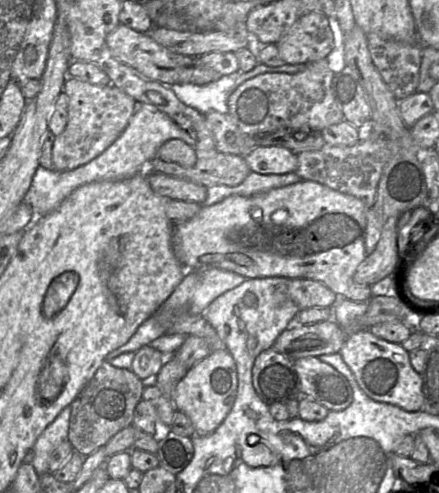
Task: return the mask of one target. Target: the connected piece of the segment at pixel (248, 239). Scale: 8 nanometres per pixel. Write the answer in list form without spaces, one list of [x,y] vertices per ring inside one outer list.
[[[300,181],[253,196],[232,195],[210,206],[202,206],[191,219],[174,225],[173,250],[188,271],[221,269],[246,279],[284,277],[311,279],[331,289],[338,297],[369,301],[370,286],[354,282],[358,265],[365,259],[366,205],[352,195],[314,181]]]

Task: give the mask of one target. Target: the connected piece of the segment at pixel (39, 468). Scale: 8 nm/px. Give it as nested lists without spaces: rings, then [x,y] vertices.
[[[71,405],[65,407],[37,438],[32,448],[34,458],[31,464],[39,476],[49,472],[49,458],[53,450],[68,440],[70,416]]]

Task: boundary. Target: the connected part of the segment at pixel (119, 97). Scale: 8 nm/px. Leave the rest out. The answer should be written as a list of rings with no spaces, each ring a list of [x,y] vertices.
[[[68,77],[63,91],[68,96],[68,119],[52,148],[53,168],[59,172],[84,165],[105,151],[126,129],[138,106],[131,96],[112,84],[93,85]]]

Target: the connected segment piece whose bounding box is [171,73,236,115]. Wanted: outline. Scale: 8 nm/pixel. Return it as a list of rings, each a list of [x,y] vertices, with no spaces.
[[[233,73],[206,85],[187,83],[176,84],[171,88],[182,103],[204,115],[211,111],[227,113],[227,100],[235,90],[235,81],[236,73]]]

